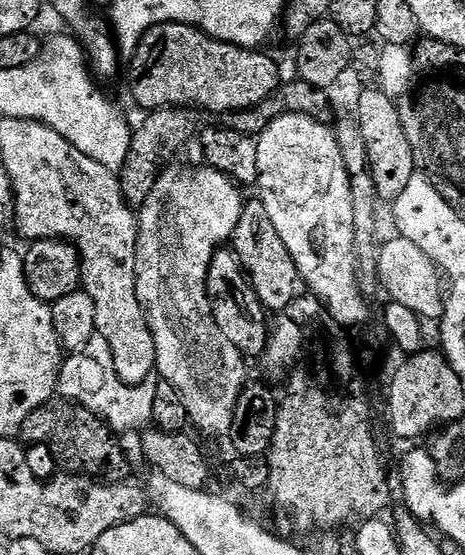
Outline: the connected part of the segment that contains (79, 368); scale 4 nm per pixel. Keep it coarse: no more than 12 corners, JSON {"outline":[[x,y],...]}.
{"outline":[[92,334],[60,368],[58,394],[114,432],[153,421],[156,382],[108,389],[110,345]]}

